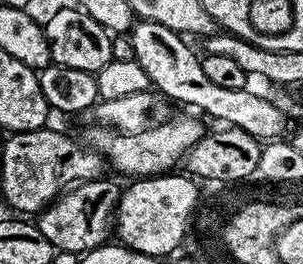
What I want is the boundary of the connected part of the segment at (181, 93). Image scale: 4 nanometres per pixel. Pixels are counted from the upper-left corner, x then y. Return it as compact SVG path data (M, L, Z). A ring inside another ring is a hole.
M142 19L135 22L128 34L132 41L134 60L140 69L144 69L144 73L148 73L155 92L161 93L167 100L187 103L188 106L195 107L190 108L195 112L203 111L198 113L219 119L222 122L219 124L239 127L259 141L274 141L281 136L278 134L286 127L281 109L272 100L257 95L253 89L223 89L222 86L215 85L204 74L199 52L194 52L179 32L153 23L150 19Z

